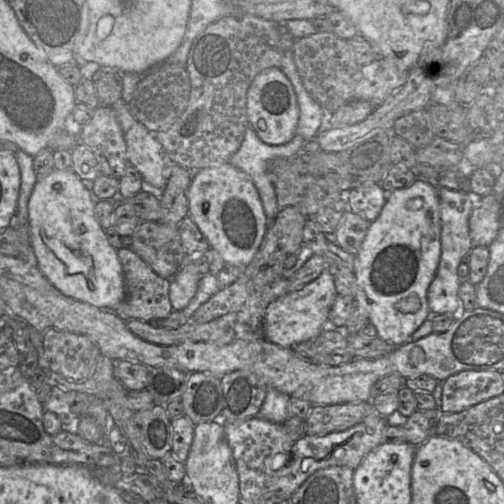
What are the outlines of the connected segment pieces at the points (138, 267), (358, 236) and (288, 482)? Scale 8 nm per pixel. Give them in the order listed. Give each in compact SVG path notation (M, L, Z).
M131 248L117 250L125 278L125 298L115 309L115 314L124 321L138 319L165 319L173 308L169 297L170 280L160 277Z
M347 209L334 232L337 244L346 252L356 254L366 236L369 223L366 219Z
M370 415L363 422L344 431L300 437L292 446L291 460L272 477L272 484L267 487L267 492L277 495L280 499L289 499L308 477L319 469L331 466L357 468L364 457L382 443L382 433L387 422L388 417Z

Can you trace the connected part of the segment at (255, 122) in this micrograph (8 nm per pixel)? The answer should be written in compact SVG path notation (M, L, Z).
M281 68L264 69L254 77L247 91L246 109L249 126L264 143L281 145L296 135L300 113L297 96Z

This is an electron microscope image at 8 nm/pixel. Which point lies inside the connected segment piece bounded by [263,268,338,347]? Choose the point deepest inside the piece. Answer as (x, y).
(299, 316)

